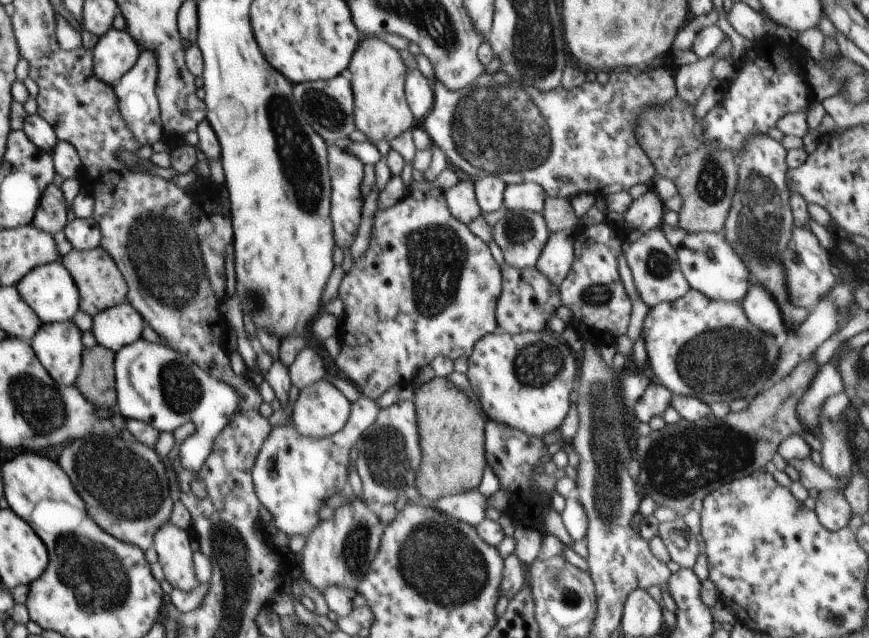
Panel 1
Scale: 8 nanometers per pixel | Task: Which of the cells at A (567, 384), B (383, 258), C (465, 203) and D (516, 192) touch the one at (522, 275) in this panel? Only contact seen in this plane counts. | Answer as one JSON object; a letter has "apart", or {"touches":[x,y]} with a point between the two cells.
{"A":{"touches":[522,332]},"B":{"touches":[498,298]},"C":"apart","D":"apart"}

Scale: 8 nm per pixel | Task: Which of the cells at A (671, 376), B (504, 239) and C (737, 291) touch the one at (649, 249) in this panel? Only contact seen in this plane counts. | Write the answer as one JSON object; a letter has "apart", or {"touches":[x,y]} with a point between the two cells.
{"A":{"touches":[671,300]},"B":"apart","C":{"touches":[676,257]}}

